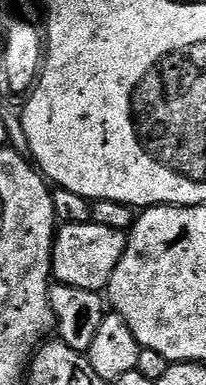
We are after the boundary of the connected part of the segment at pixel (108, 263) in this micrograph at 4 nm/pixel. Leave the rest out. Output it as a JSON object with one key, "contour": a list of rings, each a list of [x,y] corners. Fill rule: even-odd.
{"contour":[[[94,221],[88,224],[63,225],[54,240],[53,277],[63,286],[105,291],[112,280],[112,272],[116,272],[116,264],[120,264],[124,256],[127,237],[127,231],[104,228]]]}

